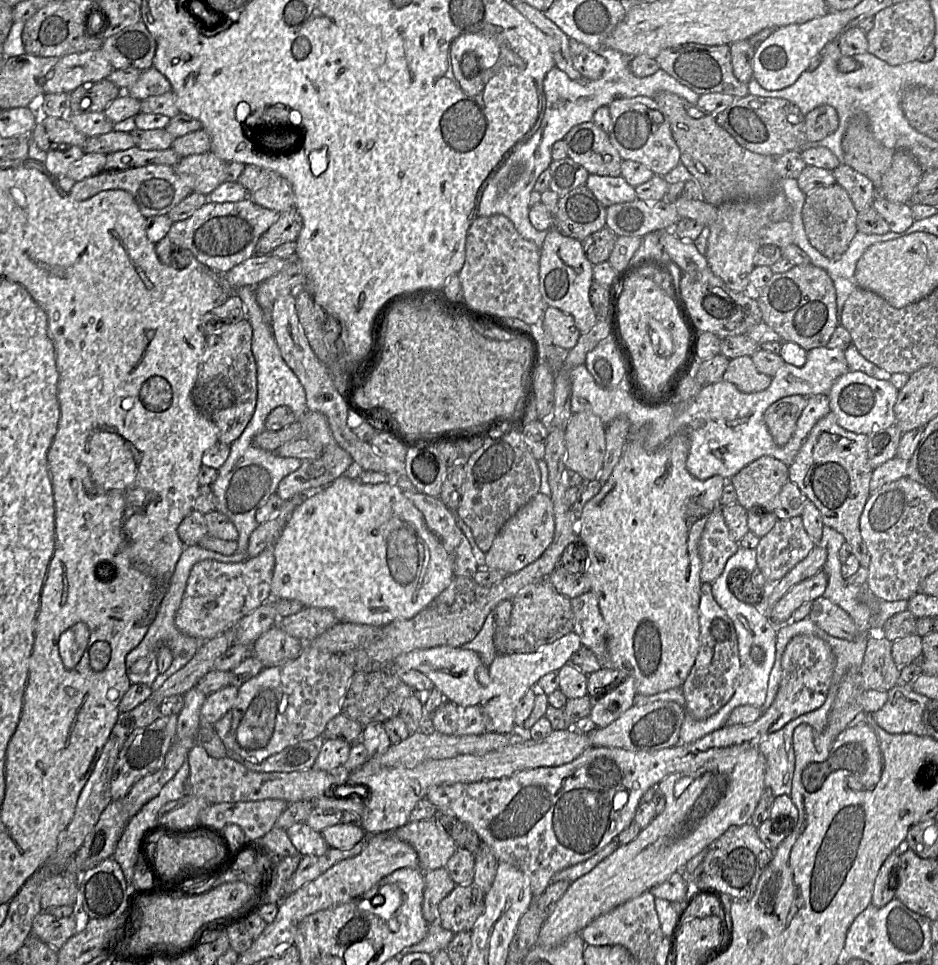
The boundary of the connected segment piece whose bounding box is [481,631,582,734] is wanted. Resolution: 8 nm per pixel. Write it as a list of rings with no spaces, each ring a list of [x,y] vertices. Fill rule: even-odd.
[[[569,632],[560,639],[532,653],[498,653],[488,666],[489,675],[497,684],[497,696],[481,705],[487,732],[509,734],[515,731],[515,710],[526,692],[536,688],[538,680],[569,663],[573,653],[582,647],[580,637]]]

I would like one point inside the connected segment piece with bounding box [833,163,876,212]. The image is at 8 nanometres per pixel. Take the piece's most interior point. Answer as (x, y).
(860, 188)

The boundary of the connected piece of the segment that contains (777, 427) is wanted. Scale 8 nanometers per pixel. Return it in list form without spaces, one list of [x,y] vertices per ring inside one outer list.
[[[791,395],[777,400],[767,408],[764,422],[776,445],[784,446],[793,437],[796,423],[806,405],[806,397]]]

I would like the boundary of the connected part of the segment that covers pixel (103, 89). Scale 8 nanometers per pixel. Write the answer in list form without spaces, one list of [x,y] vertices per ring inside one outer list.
[[[109,78],[84,84],[69,93],[70,112],[72,114],[104,112],[106,107],[123,92]]]

